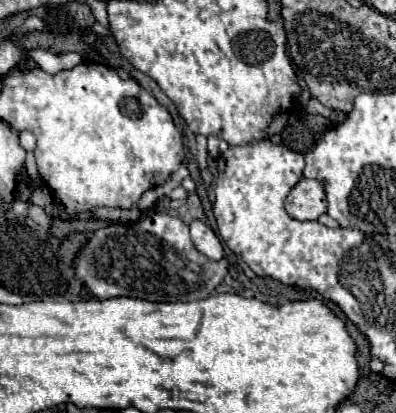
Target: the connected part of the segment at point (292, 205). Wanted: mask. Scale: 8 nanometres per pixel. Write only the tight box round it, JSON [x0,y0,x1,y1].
[286,180,328,220]

